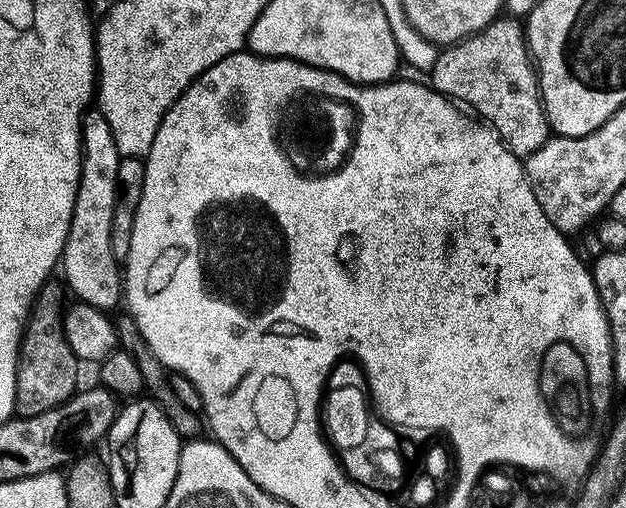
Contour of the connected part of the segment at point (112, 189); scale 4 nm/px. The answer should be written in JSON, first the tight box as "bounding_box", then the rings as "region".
{"bounding_box":[62,157,124,313],"region":[[[83,157],[81,164],[81,184],[78,185],[76,208],[73,209],[72,224],[69,226],[69,236],[65,244],[63,254],[62,272],[66,274],[66,284],[69,291],[74,295],[79,303],[94,307],[106,313],[113,309],[124,298],[124,274],[121,263],[119,263],[112,251],[112,219],[115,216],[115,206],[118,203],[119,164],[121,159],[114,158],[90,158]]]}

